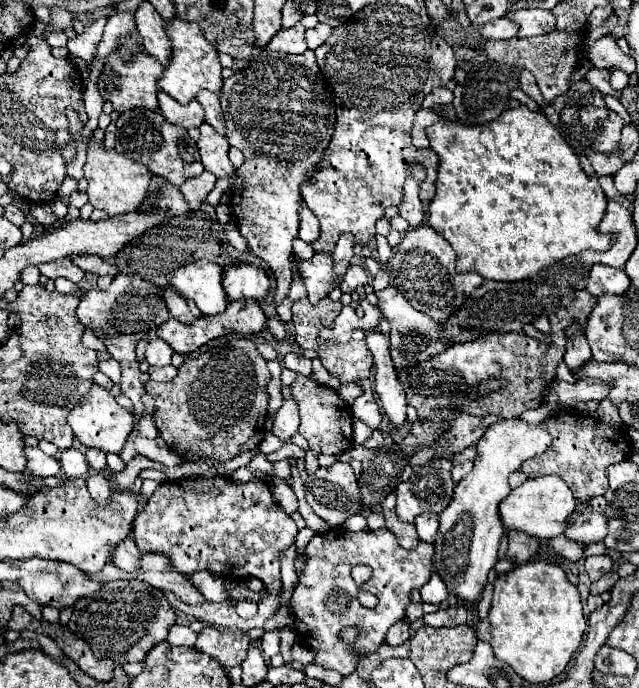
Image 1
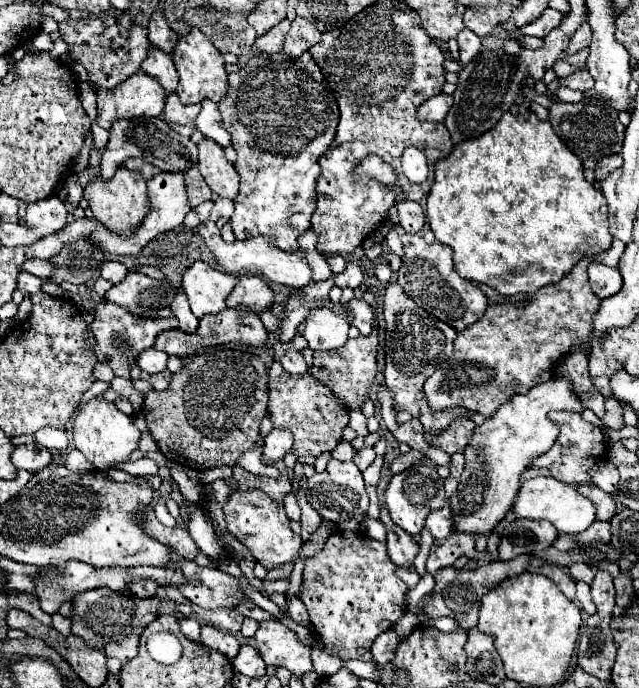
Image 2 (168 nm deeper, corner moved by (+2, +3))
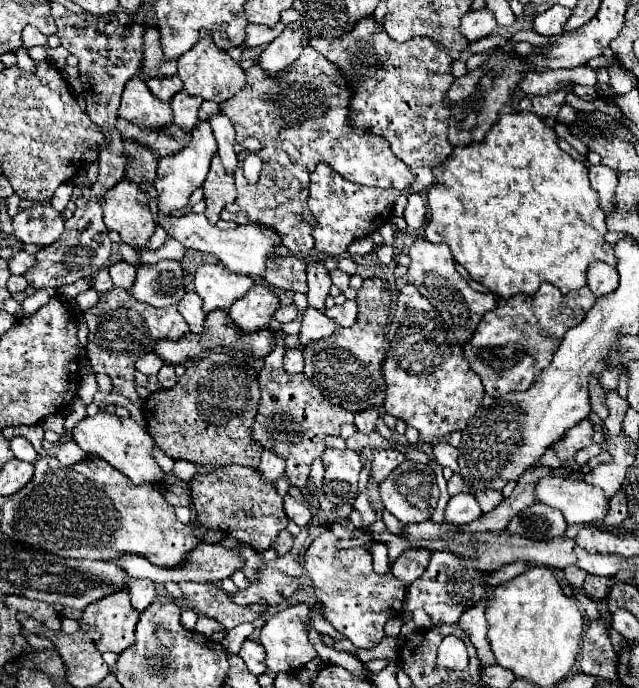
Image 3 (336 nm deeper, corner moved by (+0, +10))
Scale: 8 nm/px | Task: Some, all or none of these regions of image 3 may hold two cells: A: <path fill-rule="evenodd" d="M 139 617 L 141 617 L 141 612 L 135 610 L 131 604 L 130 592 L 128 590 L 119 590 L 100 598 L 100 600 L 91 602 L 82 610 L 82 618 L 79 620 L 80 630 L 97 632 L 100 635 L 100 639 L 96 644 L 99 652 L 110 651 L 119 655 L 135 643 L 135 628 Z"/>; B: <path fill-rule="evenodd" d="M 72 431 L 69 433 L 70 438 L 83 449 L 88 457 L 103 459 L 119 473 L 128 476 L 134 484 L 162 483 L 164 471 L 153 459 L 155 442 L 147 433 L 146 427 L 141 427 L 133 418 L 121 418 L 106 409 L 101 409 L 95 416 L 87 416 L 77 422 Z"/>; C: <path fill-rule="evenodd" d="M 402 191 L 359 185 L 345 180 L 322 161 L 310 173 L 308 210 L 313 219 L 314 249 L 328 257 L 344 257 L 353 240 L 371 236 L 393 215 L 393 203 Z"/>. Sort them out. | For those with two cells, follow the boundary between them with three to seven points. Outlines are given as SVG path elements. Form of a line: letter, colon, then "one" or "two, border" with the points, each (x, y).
A: one
B: one
C: one

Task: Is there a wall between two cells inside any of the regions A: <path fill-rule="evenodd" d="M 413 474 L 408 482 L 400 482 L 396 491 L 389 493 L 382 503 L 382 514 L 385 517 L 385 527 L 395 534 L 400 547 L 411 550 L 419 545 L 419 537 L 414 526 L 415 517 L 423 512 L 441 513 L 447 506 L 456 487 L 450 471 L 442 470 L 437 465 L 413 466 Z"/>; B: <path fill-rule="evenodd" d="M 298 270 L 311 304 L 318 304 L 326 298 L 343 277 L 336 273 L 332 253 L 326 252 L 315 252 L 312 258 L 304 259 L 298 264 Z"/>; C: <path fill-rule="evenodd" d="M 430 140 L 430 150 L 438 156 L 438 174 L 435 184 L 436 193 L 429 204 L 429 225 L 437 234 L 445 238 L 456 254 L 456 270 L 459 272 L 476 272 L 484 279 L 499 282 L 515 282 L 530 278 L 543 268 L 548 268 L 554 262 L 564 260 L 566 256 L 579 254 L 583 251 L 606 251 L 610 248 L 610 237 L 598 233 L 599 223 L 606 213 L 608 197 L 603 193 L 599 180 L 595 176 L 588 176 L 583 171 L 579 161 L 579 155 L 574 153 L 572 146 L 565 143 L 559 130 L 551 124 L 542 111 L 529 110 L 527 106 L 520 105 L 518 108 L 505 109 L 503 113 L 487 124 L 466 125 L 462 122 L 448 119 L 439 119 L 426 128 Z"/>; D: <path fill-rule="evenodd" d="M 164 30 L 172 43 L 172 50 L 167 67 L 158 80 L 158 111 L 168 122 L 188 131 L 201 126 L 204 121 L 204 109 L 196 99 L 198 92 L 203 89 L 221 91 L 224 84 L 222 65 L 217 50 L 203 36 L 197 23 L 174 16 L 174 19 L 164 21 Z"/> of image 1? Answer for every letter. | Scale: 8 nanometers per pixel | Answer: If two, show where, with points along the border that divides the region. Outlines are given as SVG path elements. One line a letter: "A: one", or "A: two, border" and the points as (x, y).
A: two, border (396, 491), (395, 514), (404, 522), (413, 523)
B: one
C: one
D: two, border (160, 88), (181, 103), (186, 103), (193, 98), (195, 99)

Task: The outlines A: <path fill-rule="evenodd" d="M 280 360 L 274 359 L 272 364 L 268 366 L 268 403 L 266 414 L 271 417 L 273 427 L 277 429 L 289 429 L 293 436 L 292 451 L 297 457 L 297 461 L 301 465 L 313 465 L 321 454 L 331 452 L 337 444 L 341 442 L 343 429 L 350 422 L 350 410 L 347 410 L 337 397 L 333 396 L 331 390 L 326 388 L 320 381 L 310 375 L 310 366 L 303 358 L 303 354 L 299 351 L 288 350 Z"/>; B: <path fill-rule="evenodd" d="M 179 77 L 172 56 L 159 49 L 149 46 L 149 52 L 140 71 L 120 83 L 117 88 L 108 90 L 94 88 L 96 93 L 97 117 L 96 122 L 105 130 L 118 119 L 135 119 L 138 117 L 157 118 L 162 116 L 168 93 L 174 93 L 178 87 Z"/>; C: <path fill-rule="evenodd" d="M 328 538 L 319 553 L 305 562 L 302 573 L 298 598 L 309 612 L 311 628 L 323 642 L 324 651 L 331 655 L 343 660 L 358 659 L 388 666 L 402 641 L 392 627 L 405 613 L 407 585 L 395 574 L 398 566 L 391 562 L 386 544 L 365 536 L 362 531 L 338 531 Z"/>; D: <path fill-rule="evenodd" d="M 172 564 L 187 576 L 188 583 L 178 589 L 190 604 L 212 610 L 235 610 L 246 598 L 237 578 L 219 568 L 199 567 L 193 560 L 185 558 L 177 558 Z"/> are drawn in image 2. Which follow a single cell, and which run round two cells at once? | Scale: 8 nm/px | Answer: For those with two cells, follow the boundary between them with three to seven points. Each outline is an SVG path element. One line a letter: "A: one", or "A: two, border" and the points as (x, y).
A: two, border (280, 360), (282, 367), (292, 374), (307, 373)
B: two, border (140, 70), (152, 76), (167, 93)
C: two, border (392, 628), (385, 629), (372, 642), (369, 650), (372, 660)
D: one

